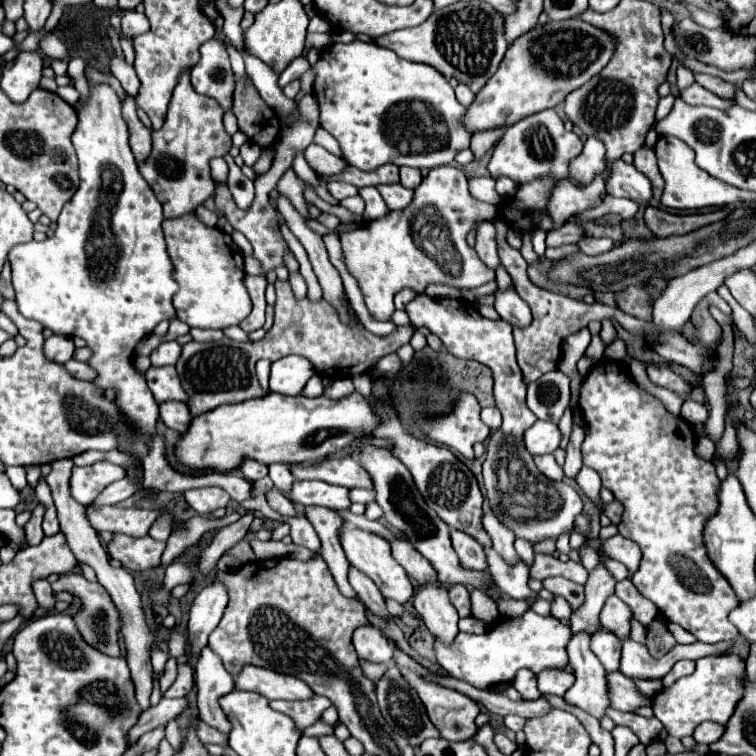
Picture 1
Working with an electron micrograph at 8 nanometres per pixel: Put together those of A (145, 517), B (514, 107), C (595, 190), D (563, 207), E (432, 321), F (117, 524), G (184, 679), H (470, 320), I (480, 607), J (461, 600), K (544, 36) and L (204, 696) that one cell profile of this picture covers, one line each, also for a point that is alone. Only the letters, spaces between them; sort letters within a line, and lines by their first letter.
A F
B K
C D
E H
G
I
J
L

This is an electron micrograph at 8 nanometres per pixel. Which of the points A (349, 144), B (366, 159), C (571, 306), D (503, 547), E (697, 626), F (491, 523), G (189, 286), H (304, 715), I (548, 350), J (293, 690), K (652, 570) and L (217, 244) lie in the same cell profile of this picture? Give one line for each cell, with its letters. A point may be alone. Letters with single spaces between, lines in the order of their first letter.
A B
C I
D F
E K
G L
H
J

